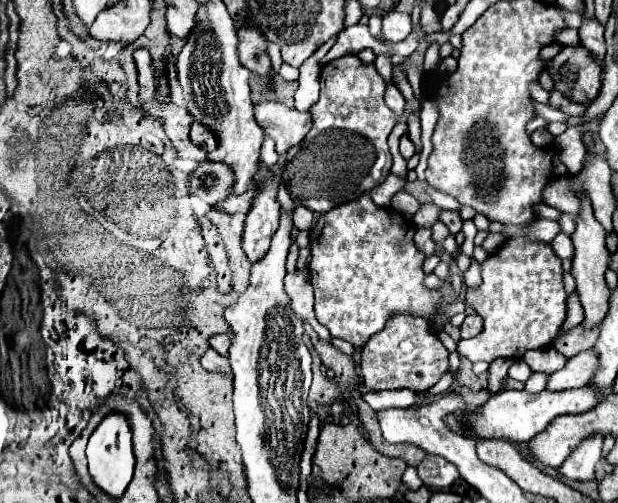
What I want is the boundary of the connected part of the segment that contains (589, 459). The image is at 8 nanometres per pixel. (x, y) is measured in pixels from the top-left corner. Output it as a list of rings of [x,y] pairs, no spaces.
[[[592,436],[572,452],[572,456],[558,468],[558,472],[578,482],[592,480],[596,474],[596,462],[600,460],[600,452],[602,452],[602,438]]]

